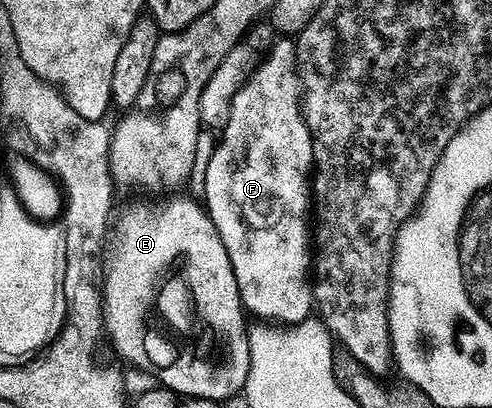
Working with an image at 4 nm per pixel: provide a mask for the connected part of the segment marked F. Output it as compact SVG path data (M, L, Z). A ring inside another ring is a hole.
M292 39L280 40L284 41L273 43L264 62L245 76L243 85L232 96L228 122L219 134L216 148L208 156L202 204L226 247L226 255L230 255L245 310L261 322L291 327L309 320L314 309L310 280L310 174L314 162L312 140L302 108L296 43Z

